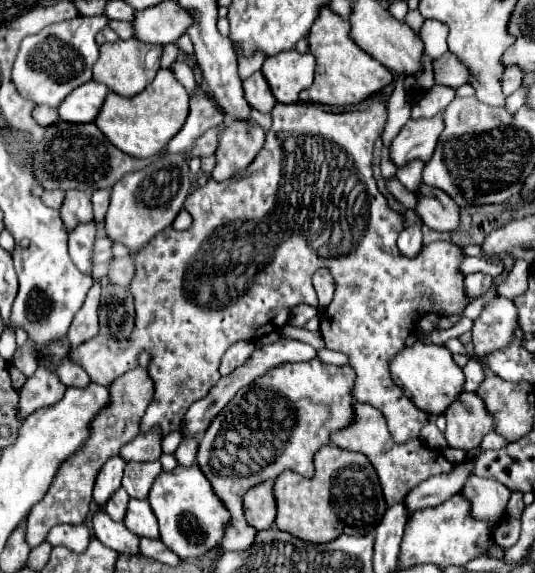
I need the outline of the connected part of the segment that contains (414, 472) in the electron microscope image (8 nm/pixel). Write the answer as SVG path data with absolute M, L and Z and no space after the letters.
M356 403L356 421L354 425L350 425L350 429L342 429L338 433L334 433L332 437L332 445L346 449L346 451L356 451L362 453L370 459L370 463L374 465L378 477L380 477L380 485L384 491L384 499L390 505L394 505L394 501L404 501L404 497L408 495L410 489L414 489L418 483L426 481L432 475L438 473L448 473L452 469L450 461L446 461L446 457L442 457L442 451L430 449L426 445L422 445L420 439L410 439L406 443L396 443L392 439L392 435L388 433L386 421L382 417L382 413L378 409L374 409L372 405L366 403Z

